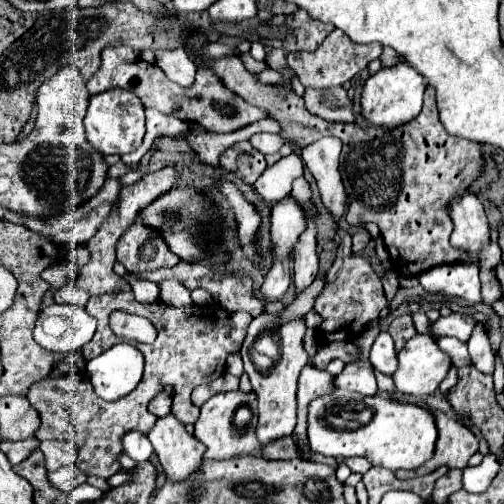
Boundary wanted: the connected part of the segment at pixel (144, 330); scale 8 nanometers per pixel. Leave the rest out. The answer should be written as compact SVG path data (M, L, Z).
M122 311L111 314L110 328L116 336L139 343L150 344L157 337L157 330L149 320Z

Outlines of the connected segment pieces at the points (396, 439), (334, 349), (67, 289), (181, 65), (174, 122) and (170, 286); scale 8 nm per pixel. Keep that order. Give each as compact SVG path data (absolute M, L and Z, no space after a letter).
M334 390L308 404L310 448L324 456L362 456L372 466L414 470L432 458L436 436L432 412L416 404L402 404L384 396L362 396L348 390Z
M348 340L346 342L332 342L332 344L318 348L318 352L312 358L312 366L318 370L324 370L328 366L328 362L334 358L340 358L344 362L352 362L356 356L358 356L358 350L352 342L348 342Z
M68 284L54 294L54 302L58 304L76 304L76 306L86 306L90 294L82 290L78 284Z
M166 48L166 50L156 50L156 64L164 70L164 74L180 84L180 86L190 86L196 76L196 64L190 60L184 48Z
M148 108L146 110L146 136L144 136L144 142L142 142L142 146L138 150L134 150L130 154L124 154L122 160L126 164L136 164L150 150L156 136L183 137L184 135L185 138L189 127L189 122L166 116L166 114L160 114L158 110Z
M164 280L160 284L160 300L172 306L190 306L190 290L180 280Z

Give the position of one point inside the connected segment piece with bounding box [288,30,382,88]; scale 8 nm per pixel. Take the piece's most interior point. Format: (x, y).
(337, 60)

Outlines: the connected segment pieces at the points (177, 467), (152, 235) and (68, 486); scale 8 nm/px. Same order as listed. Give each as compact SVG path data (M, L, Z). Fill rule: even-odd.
M174 414L156 420L148 440L160 458L168 480L182 480L198 470L204 460L204 444L186 432Z
M134 222L118 240L118 260L130 274L152 272L158 268L172 268L180 262L176 254L168 250L156 230Z
M69 465L67 468L59 468L57 471L47 474L52 486L56 486L62 492L72 492L76 486L84 484L87 481L87 476L76 466Z

